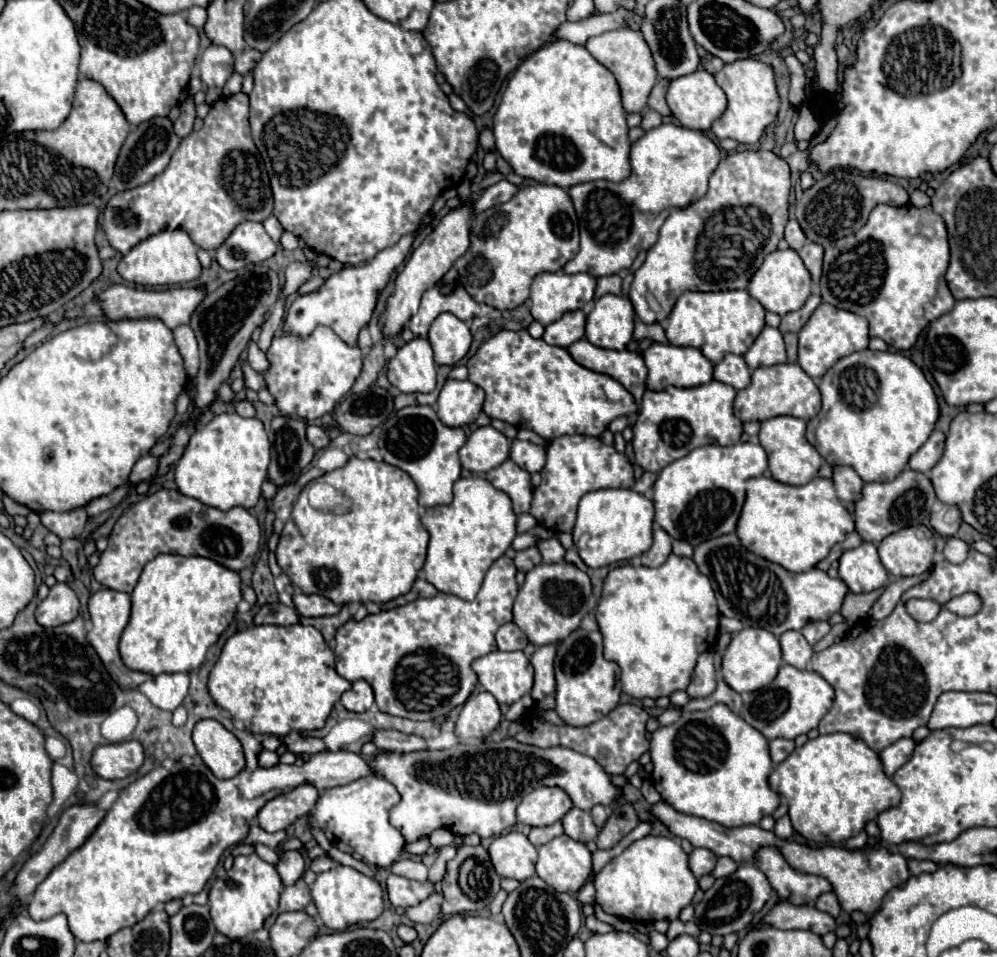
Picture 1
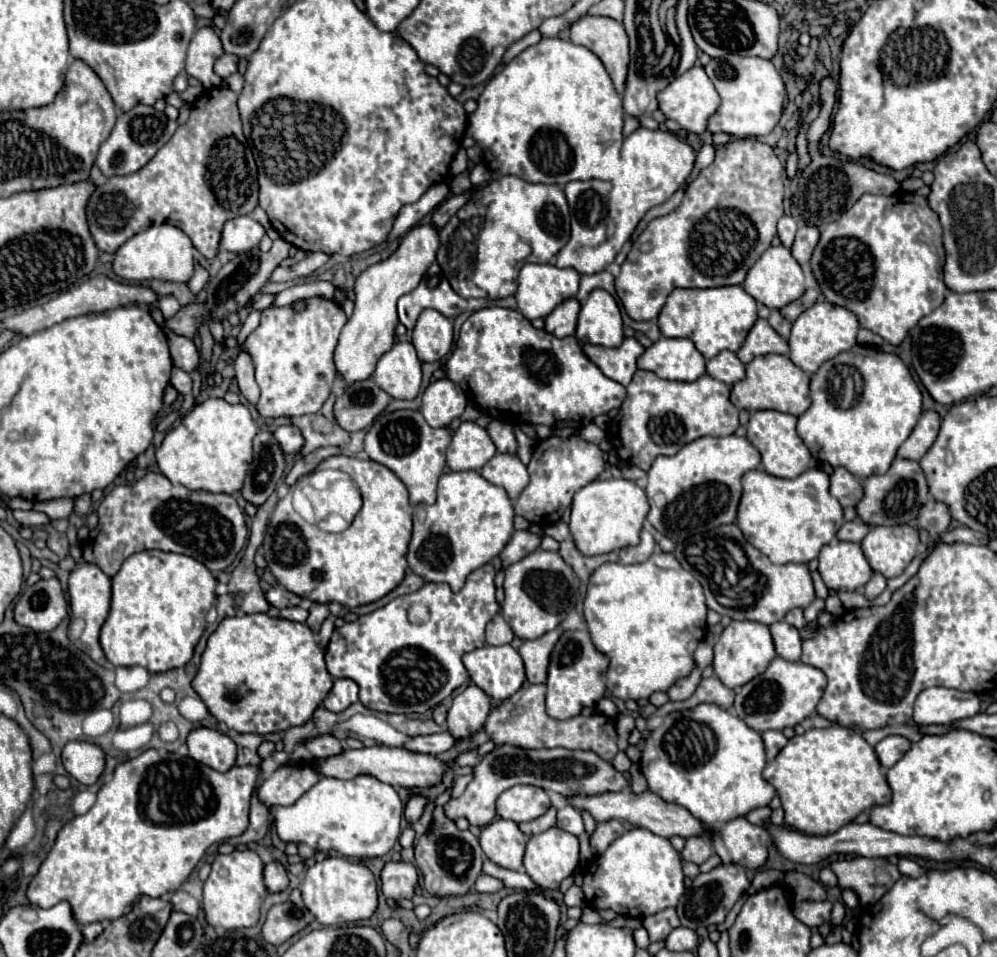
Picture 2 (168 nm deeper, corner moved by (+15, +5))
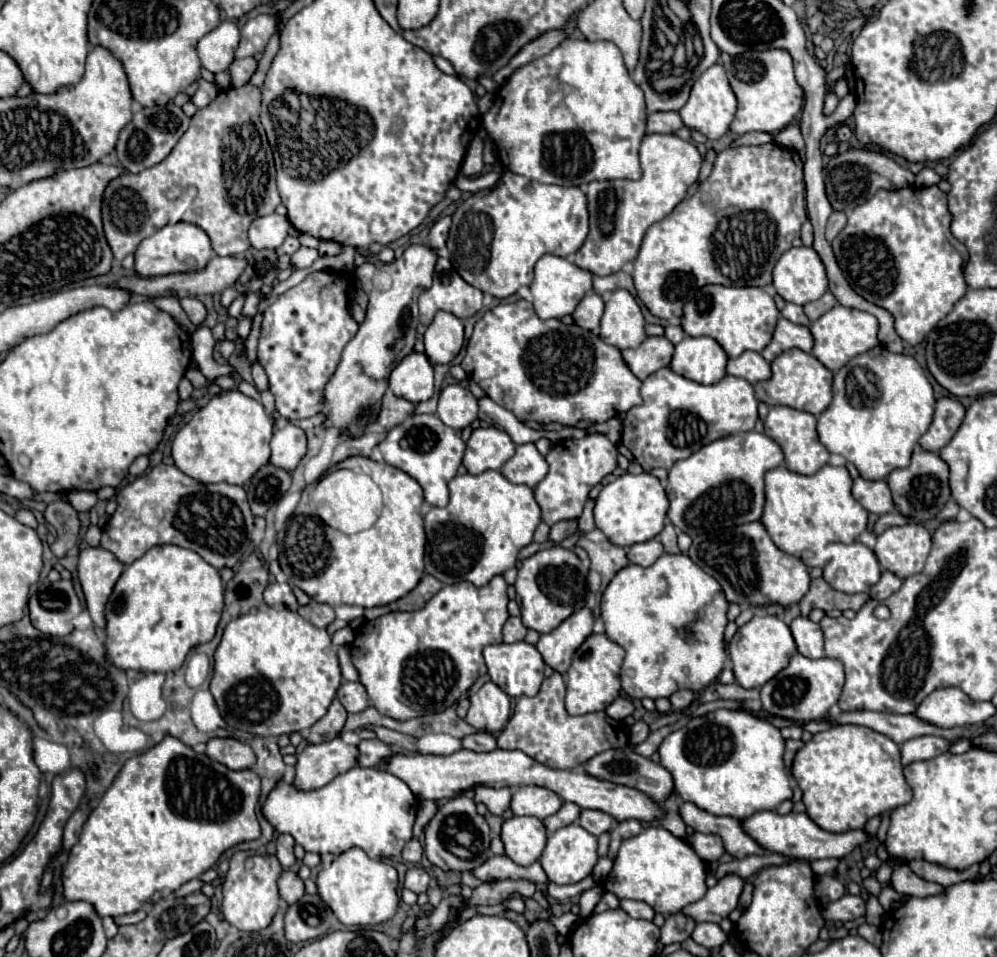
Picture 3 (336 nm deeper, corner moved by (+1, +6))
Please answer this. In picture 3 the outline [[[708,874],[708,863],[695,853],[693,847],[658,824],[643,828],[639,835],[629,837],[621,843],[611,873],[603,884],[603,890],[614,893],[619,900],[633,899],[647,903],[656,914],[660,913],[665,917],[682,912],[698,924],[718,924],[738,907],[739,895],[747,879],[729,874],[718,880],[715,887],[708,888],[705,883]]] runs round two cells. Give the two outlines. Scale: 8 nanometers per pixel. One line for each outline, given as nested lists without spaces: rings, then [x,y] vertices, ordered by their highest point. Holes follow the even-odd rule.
[[[658,824],[643,828],[639,835],[629,837],[621,843],[603,890],[614,893],[619,900],[633,899],[647,903],[656,914],[666,917],[682,912],[686,905],[704,897],[708,890],[705,883],[708,874],[708,863],[695,853],[693,847]]]
[[[736,874],[725,875],[715,887],[708,888],[703,898],[689,903],[682,909],[683,915],[691,917],[698,924],[704,922],[722,923],[731,911],[738,906],[738,901],[747,879]]]

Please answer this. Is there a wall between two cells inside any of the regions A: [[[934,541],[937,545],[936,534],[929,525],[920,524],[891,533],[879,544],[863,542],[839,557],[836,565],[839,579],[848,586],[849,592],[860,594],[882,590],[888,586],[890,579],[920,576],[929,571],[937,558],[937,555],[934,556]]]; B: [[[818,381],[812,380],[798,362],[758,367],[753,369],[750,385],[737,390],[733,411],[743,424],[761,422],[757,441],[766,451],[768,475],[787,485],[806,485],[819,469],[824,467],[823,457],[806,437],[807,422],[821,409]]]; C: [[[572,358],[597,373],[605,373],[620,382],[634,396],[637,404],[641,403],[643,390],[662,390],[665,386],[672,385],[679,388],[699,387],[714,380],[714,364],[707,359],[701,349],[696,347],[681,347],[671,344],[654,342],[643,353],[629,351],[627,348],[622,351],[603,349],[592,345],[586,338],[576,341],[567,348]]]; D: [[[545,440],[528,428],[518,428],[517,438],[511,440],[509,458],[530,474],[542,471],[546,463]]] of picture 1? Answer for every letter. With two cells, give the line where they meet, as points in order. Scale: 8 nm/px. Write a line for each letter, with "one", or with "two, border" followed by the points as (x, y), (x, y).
A: two, border (877, 544), (877, 555), (890, 578)
B: two, border (807, 421), (798, 416), (779, 415), (772, 416), (761, 422)
C: two, border (643, 355), (647, 373), (645, 378), (646, 387)
D: two, border (516, 438), (530, 440), (542, 446)

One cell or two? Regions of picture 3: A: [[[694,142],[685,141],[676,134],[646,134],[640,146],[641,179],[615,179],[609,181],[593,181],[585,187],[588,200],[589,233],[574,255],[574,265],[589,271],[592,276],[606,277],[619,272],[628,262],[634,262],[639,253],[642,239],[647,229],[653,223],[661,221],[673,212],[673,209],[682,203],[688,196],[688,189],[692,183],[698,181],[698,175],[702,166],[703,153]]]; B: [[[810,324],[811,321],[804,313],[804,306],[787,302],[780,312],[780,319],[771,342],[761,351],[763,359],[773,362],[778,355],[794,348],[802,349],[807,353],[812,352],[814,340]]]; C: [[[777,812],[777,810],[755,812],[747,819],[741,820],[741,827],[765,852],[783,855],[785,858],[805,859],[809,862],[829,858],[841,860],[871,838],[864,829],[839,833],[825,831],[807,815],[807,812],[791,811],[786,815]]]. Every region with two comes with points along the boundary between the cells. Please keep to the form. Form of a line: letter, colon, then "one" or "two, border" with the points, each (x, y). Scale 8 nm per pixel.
A: one
B: two, border (780, 316), (782, 315), (793, 322), (809, 326)
C: one

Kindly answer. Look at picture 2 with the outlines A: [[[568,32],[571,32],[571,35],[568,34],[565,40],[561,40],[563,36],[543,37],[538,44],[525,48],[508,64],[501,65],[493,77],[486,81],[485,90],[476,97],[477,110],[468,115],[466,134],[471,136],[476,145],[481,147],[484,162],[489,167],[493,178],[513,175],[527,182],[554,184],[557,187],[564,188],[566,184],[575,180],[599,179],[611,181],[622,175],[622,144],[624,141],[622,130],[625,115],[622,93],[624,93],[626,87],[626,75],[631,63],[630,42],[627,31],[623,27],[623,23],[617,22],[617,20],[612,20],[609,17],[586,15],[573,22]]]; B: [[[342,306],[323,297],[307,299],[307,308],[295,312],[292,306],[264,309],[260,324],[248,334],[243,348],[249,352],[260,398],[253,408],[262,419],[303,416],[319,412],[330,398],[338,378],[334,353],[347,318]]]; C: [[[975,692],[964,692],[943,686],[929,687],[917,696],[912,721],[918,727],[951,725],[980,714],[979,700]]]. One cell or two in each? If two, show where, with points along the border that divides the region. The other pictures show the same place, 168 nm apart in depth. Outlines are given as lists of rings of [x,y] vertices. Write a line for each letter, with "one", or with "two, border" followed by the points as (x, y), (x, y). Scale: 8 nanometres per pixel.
A: two, border (568, 36), (574, 43), (584, 45), (600, 61), (614, 89), (621, 95)
B: one
C: one

